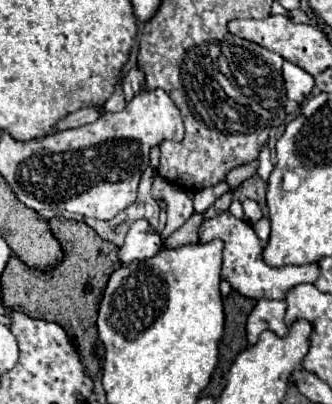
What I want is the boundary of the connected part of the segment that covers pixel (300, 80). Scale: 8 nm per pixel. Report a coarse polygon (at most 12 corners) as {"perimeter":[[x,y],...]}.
{"perimeter":[[283,62],[287,98],[299,104],[315,86],[313,76]]}

